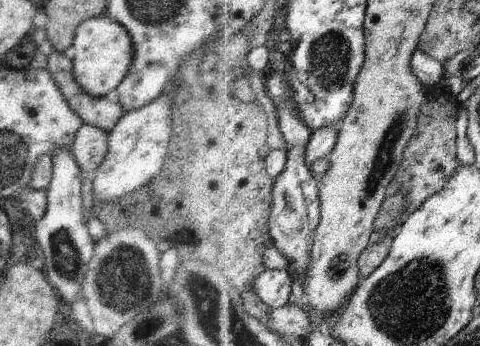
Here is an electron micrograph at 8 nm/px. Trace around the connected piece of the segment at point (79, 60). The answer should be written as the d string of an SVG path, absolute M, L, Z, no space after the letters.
M102 13L84 20L75 30L74 58L72 58L72 74L80 90L84 90L92 98L106 98L106 96L116 90L134 60L134 42L125 26L112 16Z

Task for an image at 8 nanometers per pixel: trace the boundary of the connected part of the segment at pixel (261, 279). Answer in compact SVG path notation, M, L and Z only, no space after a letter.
M267 269L255 281L255 291L273 309L282 308L293 302L293 274L289 269Z

